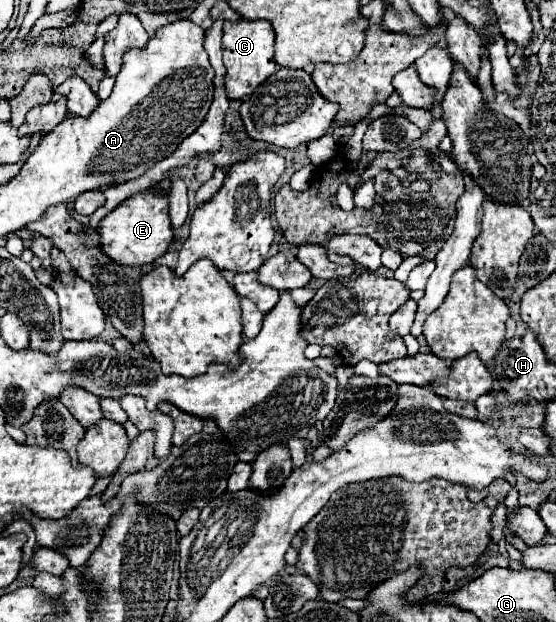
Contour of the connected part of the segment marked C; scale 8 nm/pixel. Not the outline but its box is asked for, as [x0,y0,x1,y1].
[223,21,275,99]

